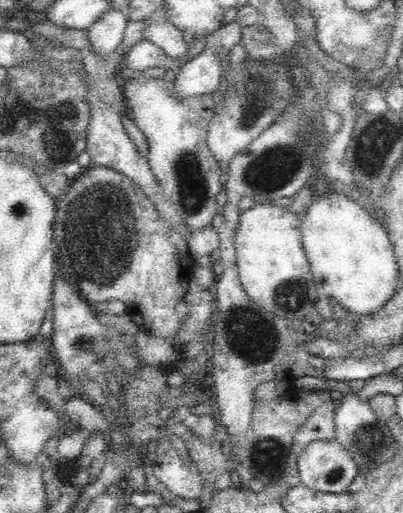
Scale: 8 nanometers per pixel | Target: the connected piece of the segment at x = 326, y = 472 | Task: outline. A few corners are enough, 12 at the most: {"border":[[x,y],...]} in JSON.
{"border":[[313,441],[298,460],[300,483],[347,492],[359,474],[336,441]]}

